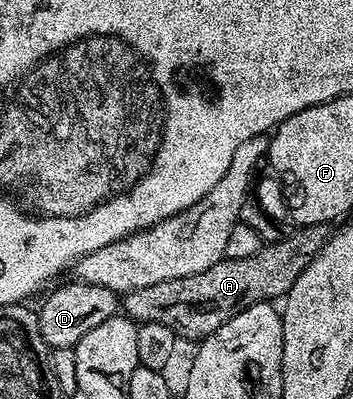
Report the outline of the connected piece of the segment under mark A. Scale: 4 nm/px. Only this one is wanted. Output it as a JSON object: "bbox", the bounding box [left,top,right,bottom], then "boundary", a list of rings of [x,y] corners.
{"bbox":[123,224,330,339],"boundary":[[[325,224],[296,226],[293,231],[289,238],[288,235],[282,236],[276,242],[261,245],[260,251],[254,256],[246,256],[246,260],[224,258],[206,268],[206,272],[132,290],[123,295],[123,313],[137,324],[154,322],[168,325],[181,339],[206,339],[238,312],[259,302],[283,299],[294,280],[306,272],[310,260],[318,256],[330,237],[329,227]]]}

